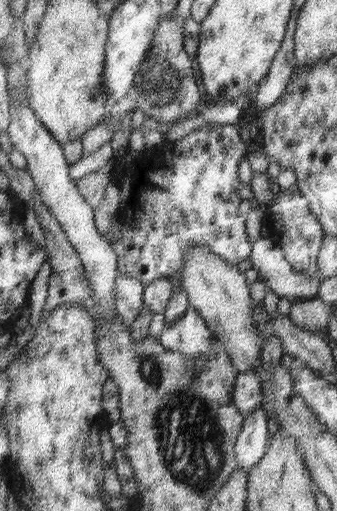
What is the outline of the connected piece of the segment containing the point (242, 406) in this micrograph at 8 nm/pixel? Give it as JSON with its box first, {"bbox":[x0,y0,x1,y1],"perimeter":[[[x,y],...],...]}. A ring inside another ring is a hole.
{"bbox":[233,369,264,418],"perimeter":[[[248,369],[244,373],[239,373],[233,399],[245,418],[262,406],[264,389],[262,389],[262,379],[256,371]]]}

